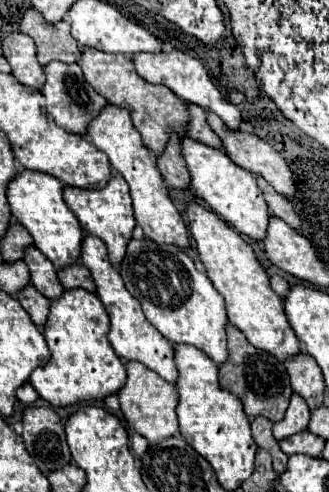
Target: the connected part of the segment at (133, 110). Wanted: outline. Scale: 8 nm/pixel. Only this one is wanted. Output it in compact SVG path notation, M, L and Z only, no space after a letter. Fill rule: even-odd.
M85 48L77 64L81 66L85 80L97 90L97 94L101 94L107 102L119 108L125 108L131 114L133 126L137 128L137 132L141 134L143 142L153 152L153 156L161 156L165 152L169 136L173 132L179 138L185 138L185 128L189 124L187 104L181 98L177 98L169 88L149 84L141 76L137 76L129 56L107 54L107 52L99 52L93 48Z

